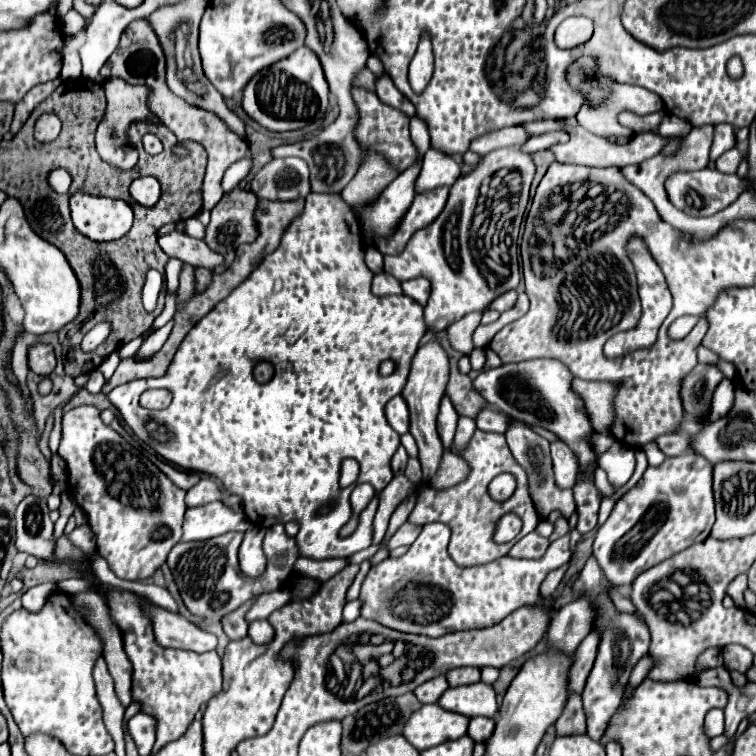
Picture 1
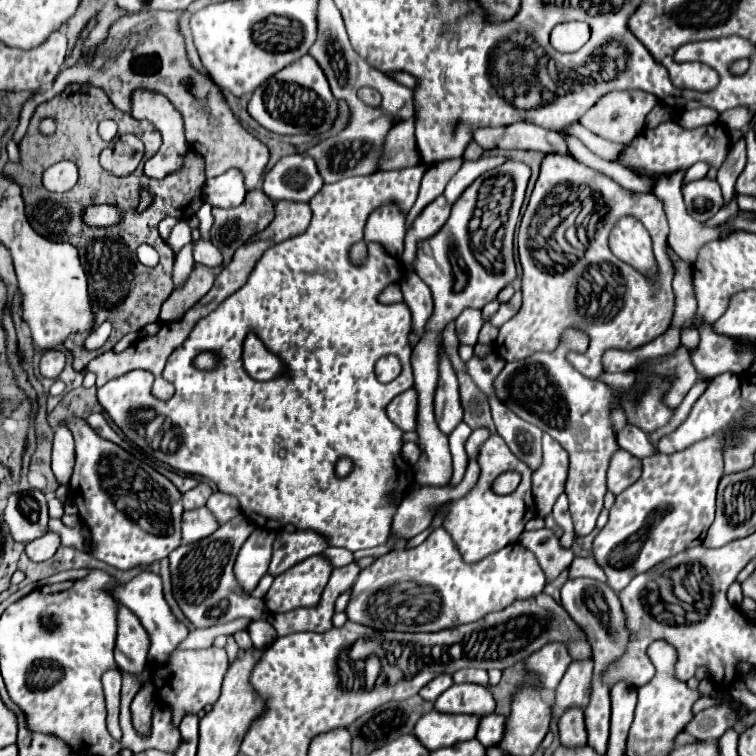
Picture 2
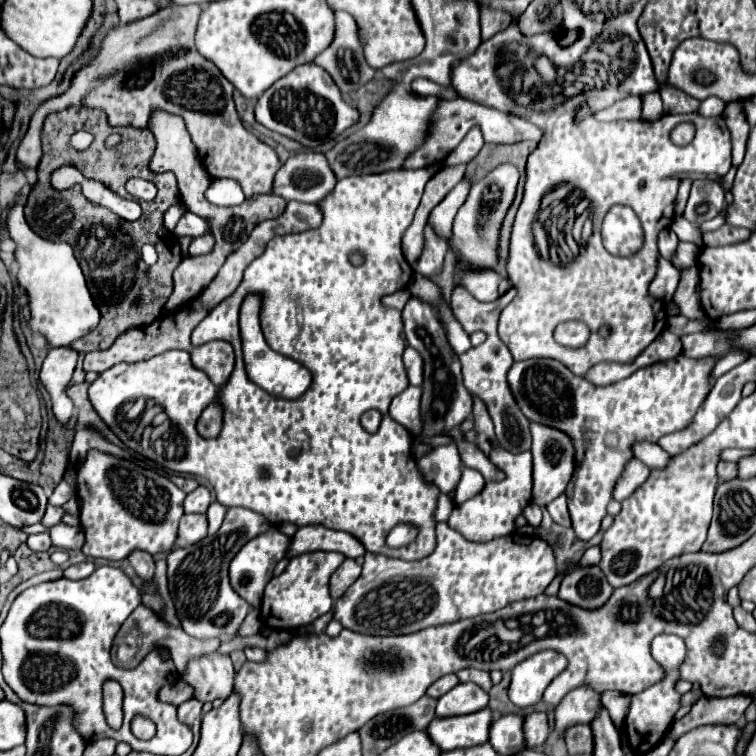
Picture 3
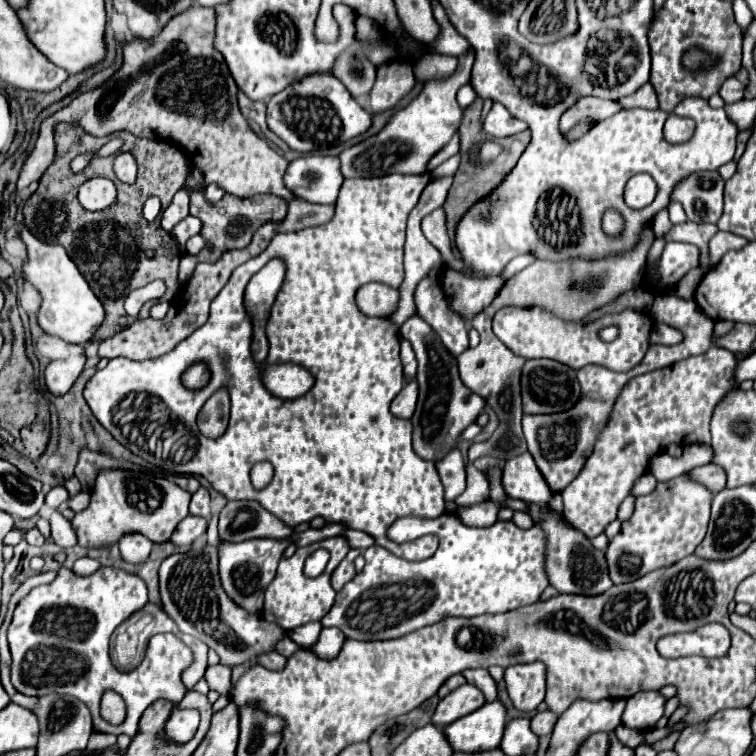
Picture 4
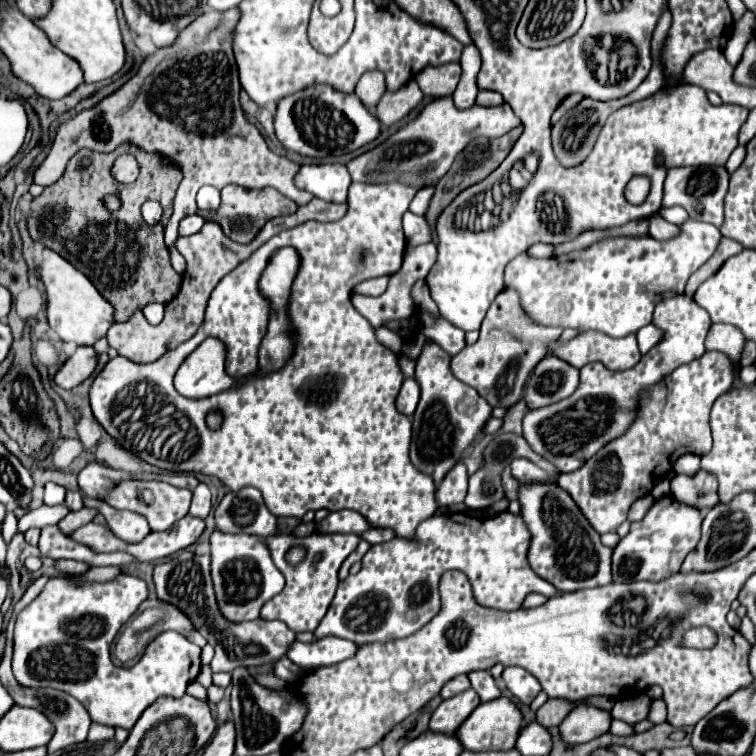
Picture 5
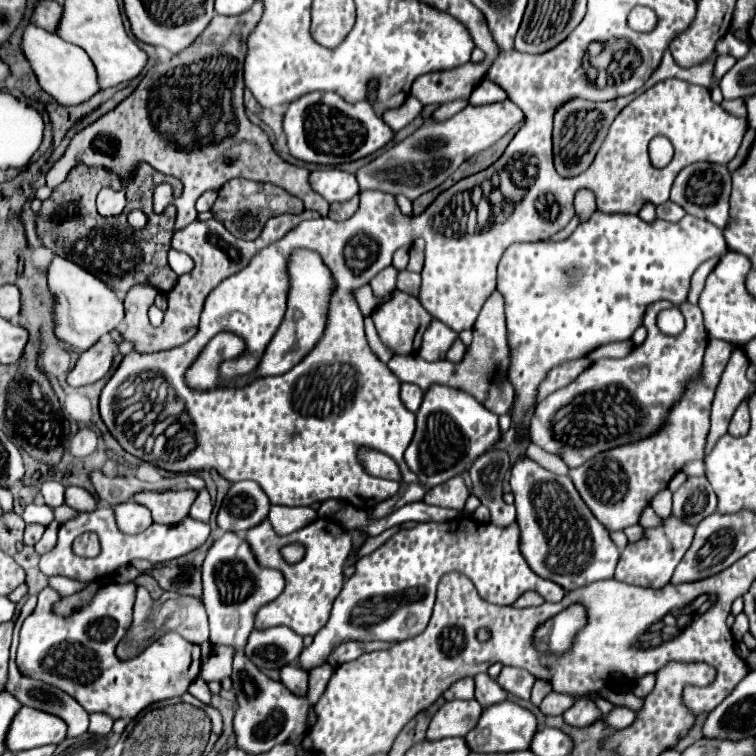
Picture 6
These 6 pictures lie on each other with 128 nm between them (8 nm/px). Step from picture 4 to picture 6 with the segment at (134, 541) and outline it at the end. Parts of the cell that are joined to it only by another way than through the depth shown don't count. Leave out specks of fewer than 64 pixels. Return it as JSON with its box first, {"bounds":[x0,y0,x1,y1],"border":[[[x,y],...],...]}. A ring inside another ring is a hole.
{"bounds":[114,500,152,534],"border":[[[132,500],[118,504],[114,508],[114,512],[116,512],[116,522],[124,534],[138,534],[152,524],[152,516],[150,516],[148,508],[144,508],[142,504],[136,504]]]}

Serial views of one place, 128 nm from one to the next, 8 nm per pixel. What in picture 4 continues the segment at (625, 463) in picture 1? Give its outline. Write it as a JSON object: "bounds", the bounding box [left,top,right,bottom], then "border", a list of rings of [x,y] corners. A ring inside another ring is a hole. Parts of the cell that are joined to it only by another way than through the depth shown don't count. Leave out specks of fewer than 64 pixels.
{"bounds":[632,472,657,496],"border":[[[646,472],[637,481],[632,494],[634,496],[642,496],[642,494],[650,494],[657,486],[657,480],[652,473]]]}

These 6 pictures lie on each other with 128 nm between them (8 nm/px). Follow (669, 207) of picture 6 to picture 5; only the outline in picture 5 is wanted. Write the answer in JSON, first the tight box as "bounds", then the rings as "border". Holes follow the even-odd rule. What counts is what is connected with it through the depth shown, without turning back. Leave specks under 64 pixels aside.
{"bounds":[660,206,688,224],"border":[[[672,206],[672,208],[662,208],[660,210],[660,216],[664,218],[664,220],[668,220],[670,224],[682,224],[684,220],[688,220],[688,214],[680,208],[680,206]]]}

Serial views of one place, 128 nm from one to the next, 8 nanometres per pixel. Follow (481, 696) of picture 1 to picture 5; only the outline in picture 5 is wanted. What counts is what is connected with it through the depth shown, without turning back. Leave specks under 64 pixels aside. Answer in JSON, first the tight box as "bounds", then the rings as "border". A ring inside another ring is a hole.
{"bounds":[430,688,480,734],"border":[[[472,688],[454,698],[442,700],[442,704],[434,710],[430,718],[430,730],[442,732],[442,734],[456,734],[456,730],[474,712],[478,704],[480,704],[480,698]]]}

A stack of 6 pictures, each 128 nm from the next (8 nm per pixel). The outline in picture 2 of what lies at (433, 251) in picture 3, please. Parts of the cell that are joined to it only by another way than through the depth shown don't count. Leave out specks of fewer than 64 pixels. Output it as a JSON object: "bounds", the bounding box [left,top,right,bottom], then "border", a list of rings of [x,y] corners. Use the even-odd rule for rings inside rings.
{"bounds":[402,196,450,264],"border":[[[438,196],[432,204],[428,204],[428,208],[424,208],[420,212],[420,216],[414,220],[410,230],[406,232],[404,254],[402,254],[404,264],[412,264],[416,260],[418,242],[420,240],[428,240],[436,232],[440,232],[440,228],[446,224],[448,216],[450,216],[450,206],[448,206],[444,196]]]}

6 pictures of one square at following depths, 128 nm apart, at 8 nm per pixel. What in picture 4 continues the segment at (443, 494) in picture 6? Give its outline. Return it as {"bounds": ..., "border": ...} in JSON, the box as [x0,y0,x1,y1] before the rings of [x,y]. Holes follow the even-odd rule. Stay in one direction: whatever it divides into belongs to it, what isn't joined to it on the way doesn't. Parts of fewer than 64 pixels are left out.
{"bounds":[436,448,466,502],"border":[[[454,448],[444,460],[436,464],[436,470],[444,484],[444,498],[448,502],[456,500],[456,496],[460,496],[466,488],[466,466],[460,450]]]}

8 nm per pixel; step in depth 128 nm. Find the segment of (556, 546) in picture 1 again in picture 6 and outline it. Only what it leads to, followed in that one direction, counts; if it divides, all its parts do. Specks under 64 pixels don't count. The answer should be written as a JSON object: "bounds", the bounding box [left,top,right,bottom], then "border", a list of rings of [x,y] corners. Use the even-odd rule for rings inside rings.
{"bounds":[296,516,566,672],"border":[[[466,516],[450,522],[424,522],[412,530],[396,532],[376,552],[356,562],[356,572],[344,582],[330,620],[314,636],[312,646],[302,650],[296,666],[310,672],[326,664],[336,646],[350,640],[402,642],[418,636],[430,622],[440,578],[452,570],[466,574],[472,584],[478,586],[480,598],[490,604],[510,606],[528,590],[538,592],[546,602],[560,602],[566,590],[556,582],[536,576],[528,568],[518,550],[518,538],[518,524],[500,528],[494,524],[478,524]]]}

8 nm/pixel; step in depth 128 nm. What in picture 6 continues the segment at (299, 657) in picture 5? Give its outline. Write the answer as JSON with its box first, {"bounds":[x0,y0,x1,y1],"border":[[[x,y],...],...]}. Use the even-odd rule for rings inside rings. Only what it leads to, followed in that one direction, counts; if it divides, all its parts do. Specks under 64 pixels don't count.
{"bounds":[328,641,390,668],"border":[[[382,641],[366,642],[366,644],[364,644],[364,642],[346,642],[346,644],[340,644],[340,646],[330,654],[328,662],[336,668],[338,664],[342,664],[342,662],[346,662],[346,660],[354,660],[354,658],[358,658],[358,656],[364,654],[364,652],[388,649],[389,647],[390,643]]]}

